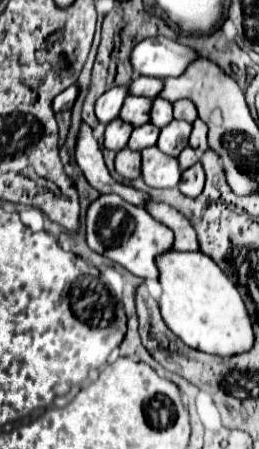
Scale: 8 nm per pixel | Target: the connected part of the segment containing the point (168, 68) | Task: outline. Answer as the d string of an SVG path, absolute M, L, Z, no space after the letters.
M149 37L143 39L131 53L133 69L147 77L179 77L189 63L199 59L199 53L193 47L183 47L175 39L167 37Z

